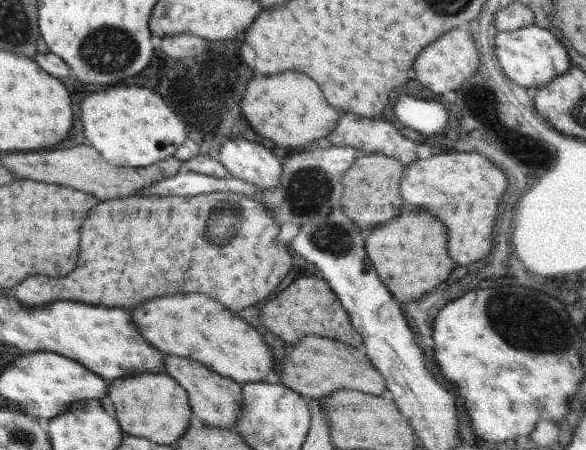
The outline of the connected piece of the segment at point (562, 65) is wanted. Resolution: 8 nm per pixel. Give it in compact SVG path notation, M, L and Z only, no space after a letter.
M534 23L509 32L499 32L495 36L495 53L505 75L514 84L533 89L549 83L553 77L564 74L569 69L569 55L555 35Z

